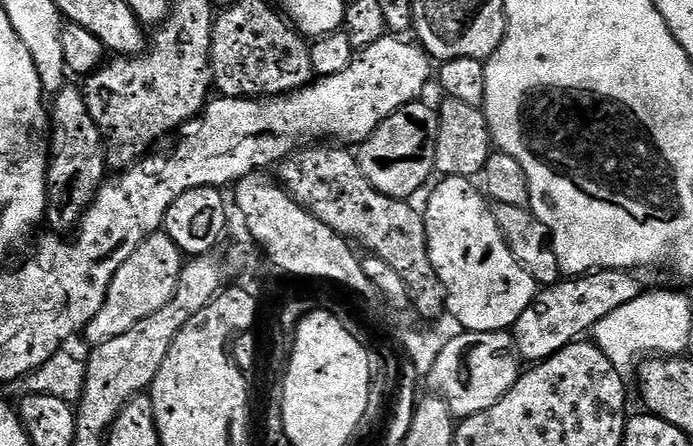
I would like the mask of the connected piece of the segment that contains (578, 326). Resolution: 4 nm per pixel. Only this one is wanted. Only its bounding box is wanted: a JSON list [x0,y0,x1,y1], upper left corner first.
[510,270,642,362]

